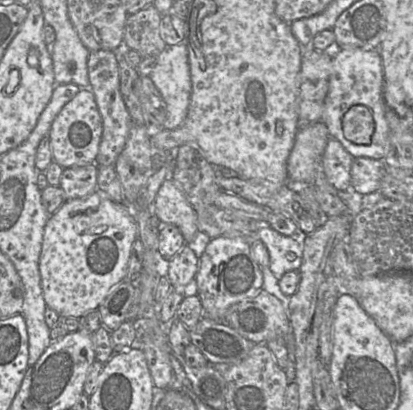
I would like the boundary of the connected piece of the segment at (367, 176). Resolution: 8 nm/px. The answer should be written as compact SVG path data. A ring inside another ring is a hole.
M355 157L351 165L351 186L356 193L368 194L380 190L385 174L385 162L381 159Z

